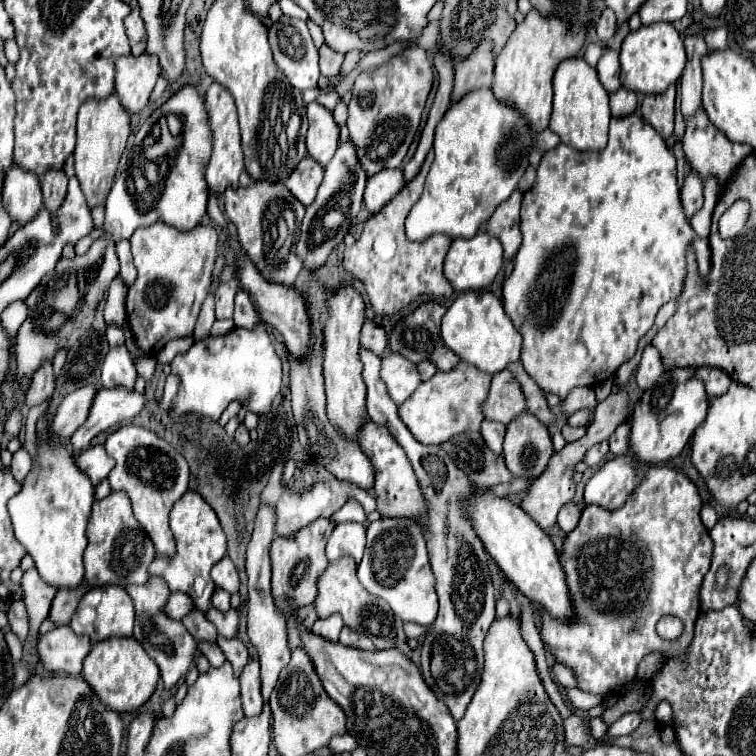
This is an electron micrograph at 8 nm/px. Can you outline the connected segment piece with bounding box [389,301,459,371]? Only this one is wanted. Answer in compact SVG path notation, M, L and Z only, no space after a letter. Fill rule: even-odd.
M423 303L421 307L417 307L411 315L407 315L405 319L401 319L395 327L393 333L389 337L389 349L401 353L405 359L409 359L411 363L419 363L419 361L433 361L437 365L437 369L447 371L453 369L459 363L459 357L443 343L441 339L441 317L445 315L445 307L441 303Z

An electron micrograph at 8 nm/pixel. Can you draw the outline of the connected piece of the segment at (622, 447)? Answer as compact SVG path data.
M621 423L613 435L609 437L609 447L611 447L611 453L617 457L617 455L623 455L627 453L629 449L629 425L627 423Z

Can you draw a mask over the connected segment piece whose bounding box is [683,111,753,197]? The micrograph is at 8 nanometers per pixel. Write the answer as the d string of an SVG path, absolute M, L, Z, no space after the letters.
M697 111L693 119L687 121L687 131L683 137L683 149L685 149L685 157L687 163L691 165L691 169L705 181L707 177L715 177L719 187L717 187L717 197L721 197L725 185L735 177L735 173L739 171L741 163L745 161L745 157L753 151L751 145L741 145L741 143L733 143L727 139L727 135L717 129L705 111Z

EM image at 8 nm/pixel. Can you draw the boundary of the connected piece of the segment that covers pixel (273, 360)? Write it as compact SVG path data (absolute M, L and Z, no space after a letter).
M259 323L255 329L235 327L227 335L207 337L171 361L171 373L181 379L179 391L173 399L171 417L181 419L187 413L217 421L231 401L239 401L257 415L269 413L273 399L281 391L281 365L275 353L267 325Z

